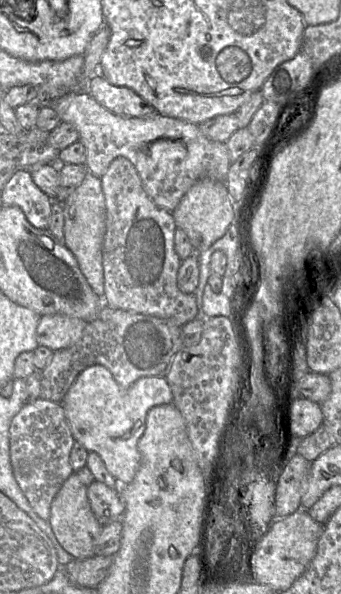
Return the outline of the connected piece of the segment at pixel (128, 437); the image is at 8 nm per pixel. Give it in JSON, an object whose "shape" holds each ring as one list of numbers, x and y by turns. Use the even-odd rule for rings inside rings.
{"shape":[[92,365,80,373,64,396,61,405,74,439,89,452,96,452,117,482,126,485,133,480,140,465,141,454,138,450,138,441,146,429,148,411,154,406,169,403,173,403,173,394,164,376,141,377,130,387,123,388,105,366]]}

